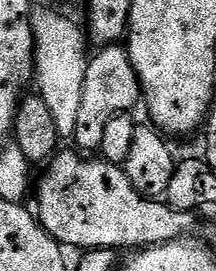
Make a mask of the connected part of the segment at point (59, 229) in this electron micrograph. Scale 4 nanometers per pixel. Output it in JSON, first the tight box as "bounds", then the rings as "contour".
{"bounds":[35,149,197,248],"contour":[[[61,149],[42,171],[45,172],[41,180],[35,183],[35,214],[43,229],[47,229],[47,233],[66,248],[157,247],[160,243],[192,236],[197,227],[193,213],[176,211],[165,201],[144,199],[135,185],[127,181],[124,170],[118,164],[107,163],[100,157],[86,158],[76,150]]]}

